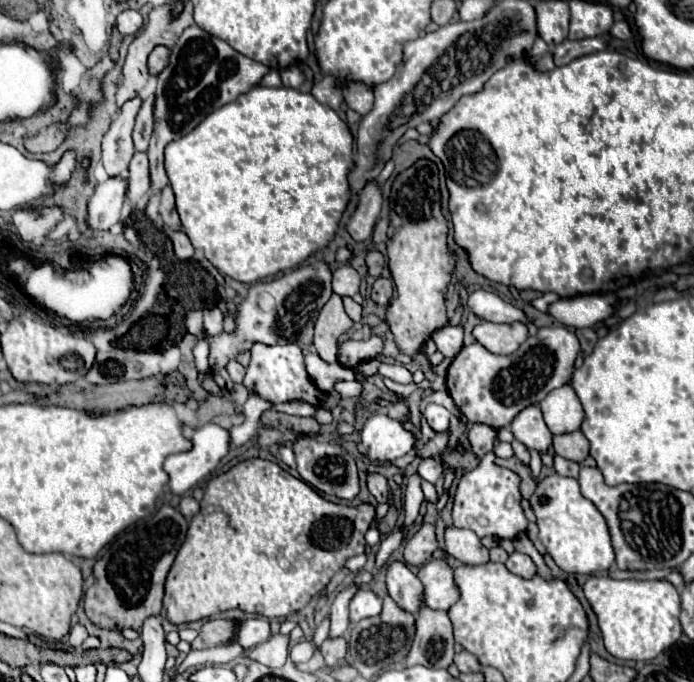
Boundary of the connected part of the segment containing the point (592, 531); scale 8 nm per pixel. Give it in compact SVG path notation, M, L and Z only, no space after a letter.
M549 474L539 480L539 486L529 502L537 516L539 540L561 570L569 574L595 574L613 566L615 552L607 522L595 504L581 496L577 480Z

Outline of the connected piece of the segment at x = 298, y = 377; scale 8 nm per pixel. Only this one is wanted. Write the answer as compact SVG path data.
M253 344L251 362L247 366L243 384L249 392L273 404L289 400L305 400L313 406L321 406L321 402L325 400L325 394L315 386L313 380L309 380L309 374L303 364L303 352L297 344L283 344L283 346L277 344L273 348L265 348L265 344Z

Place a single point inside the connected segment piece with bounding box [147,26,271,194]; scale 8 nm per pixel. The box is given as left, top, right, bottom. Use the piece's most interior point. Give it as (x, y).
(208, 72)

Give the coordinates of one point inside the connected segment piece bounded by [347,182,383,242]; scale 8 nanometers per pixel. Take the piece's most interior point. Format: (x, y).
(360, 227)

